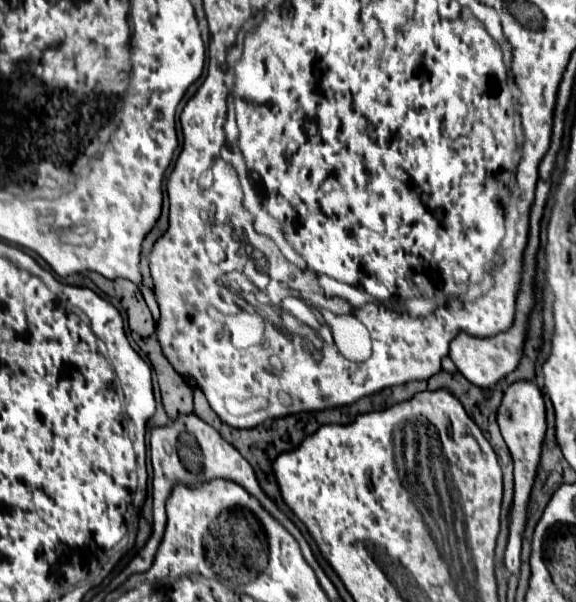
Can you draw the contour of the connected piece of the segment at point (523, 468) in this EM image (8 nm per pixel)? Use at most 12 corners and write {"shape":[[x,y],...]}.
{"shape":[[531,381],[503,391],[497,425],[513,459],[513,523],[505,549],[519,575],[527,493],[545,437],[545,405]]}

